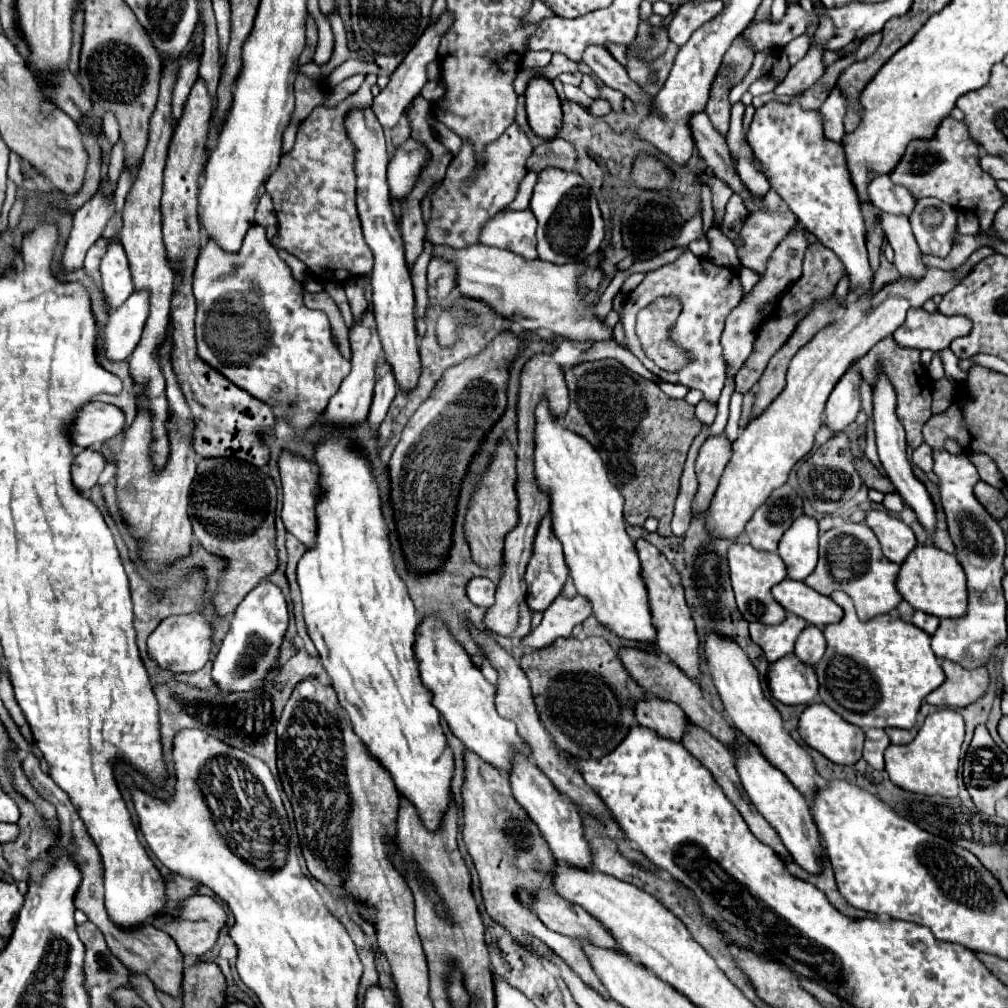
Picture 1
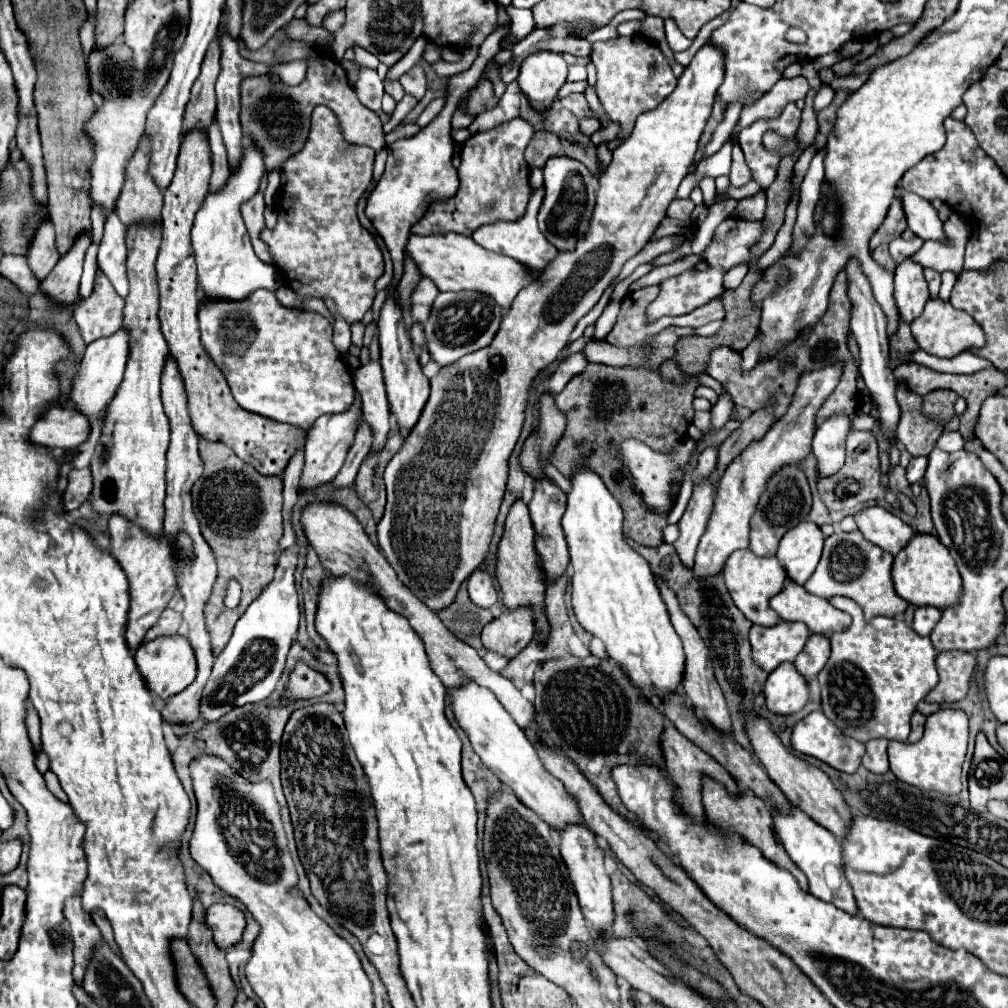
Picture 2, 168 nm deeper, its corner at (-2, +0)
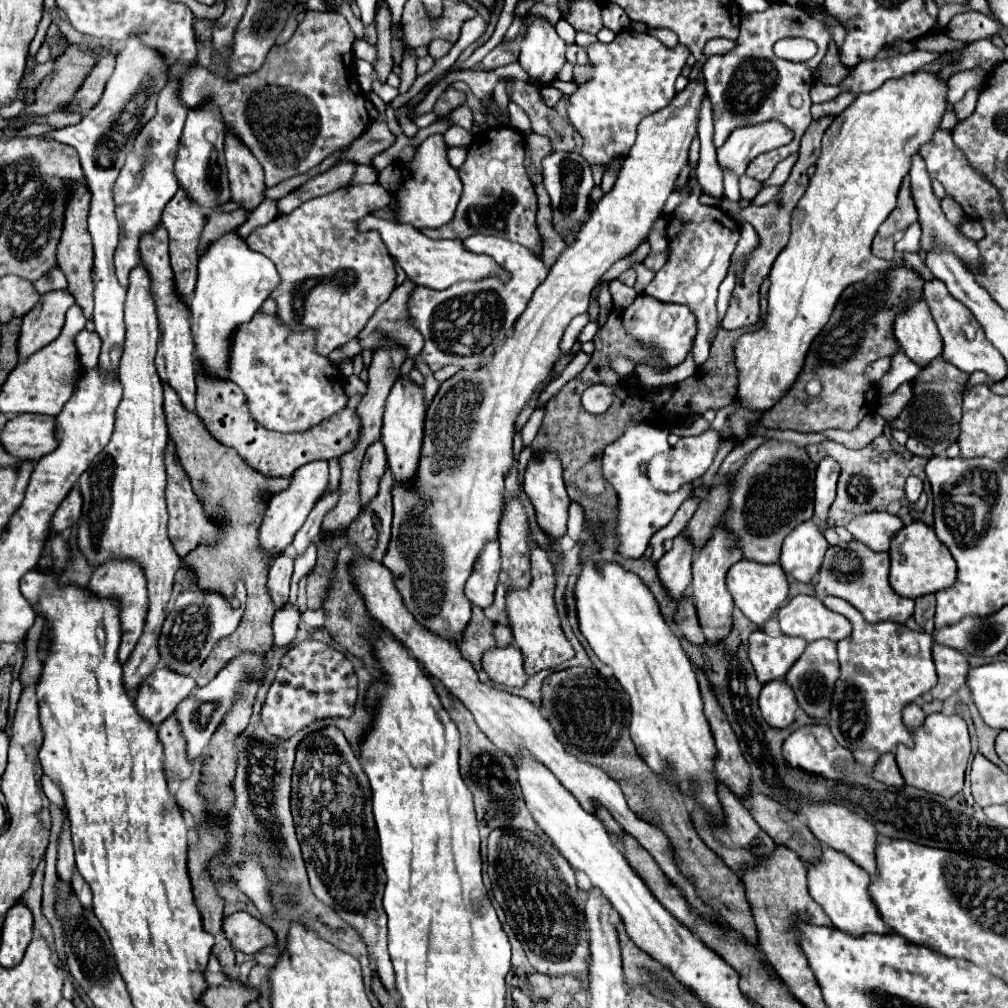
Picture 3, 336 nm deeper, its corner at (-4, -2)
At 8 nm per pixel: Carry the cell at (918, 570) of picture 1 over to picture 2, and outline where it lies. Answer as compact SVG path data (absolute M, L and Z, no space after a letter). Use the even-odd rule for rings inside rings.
M914 534L914 538L894 556L892 582L894 582L896 594L900 598L904 598L906 602L910 602L914 606L930 604L940 610L954 604L956 596L960 594L960 588L962 588L960 572L948 552L948 548L942 546L940 540L932 534Z

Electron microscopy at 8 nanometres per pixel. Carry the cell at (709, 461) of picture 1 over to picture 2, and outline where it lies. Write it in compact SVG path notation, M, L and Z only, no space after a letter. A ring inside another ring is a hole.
M706 478L700 486L694 488L688 508L686 508L682 520L678 522L680 536L674 542L674 550L686 568L692 568L692 564L694 564L696 546L698 546L700 536L706 530L712 506L714 506L714 484L710 484L710 480Z

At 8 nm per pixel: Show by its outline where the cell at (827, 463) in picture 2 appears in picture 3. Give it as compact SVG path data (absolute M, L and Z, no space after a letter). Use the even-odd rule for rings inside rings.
M822 458L816 468L816 480L814 480L814 492L816 492L816 510L814 514L826 522L828 508L832 506L836 498L836 482L840 476L840 466L836 466L834 458Z

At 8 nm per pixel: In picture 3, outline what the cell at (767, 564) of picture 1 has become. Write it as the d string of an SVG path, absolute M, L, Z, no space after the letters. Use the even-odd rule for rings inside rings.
M746 558L736 562L728 570L726 586L728 586L728 592L734 598L734 604L756 626L764 626L788 596L788 580L786 580L786 574L784 574L780 564L760 564L760 562L752 562L752 560L746 560Z

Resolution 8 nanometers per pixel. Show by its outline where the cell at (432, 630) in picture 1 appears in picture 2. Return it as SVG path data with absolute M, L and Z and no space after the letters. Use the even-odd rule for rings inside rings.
M468 682L462 688L452 690L452 708L458 724L468 734L472 748L482 758L482 762L502 780L506 788L518 796L524 806L536 812L550 826L550 830L560 834L570 824L584 824L574 796L570 796L564 784L544 768L534 744L526 738L518 724L510 720L492 692L486 692L486 688L478 688L478 684Z

